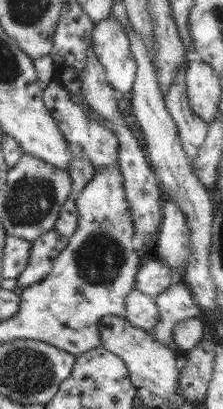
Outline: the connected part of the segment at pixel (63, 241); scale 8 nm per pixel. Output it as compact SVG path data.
M56 232L43 233L35 241L32 241L29 258L24 271L17 277L19 286L25 288L30 284L43 280L51 272L53 261L58 257L70 238Z

